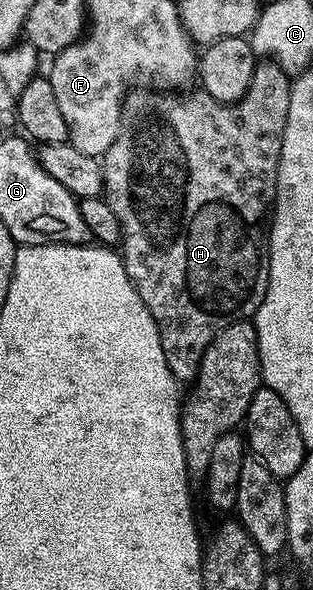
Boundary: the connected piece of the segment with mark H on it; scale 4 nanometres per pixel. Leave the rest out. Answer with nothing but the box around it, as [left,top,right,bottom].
[103,62,291,382]

